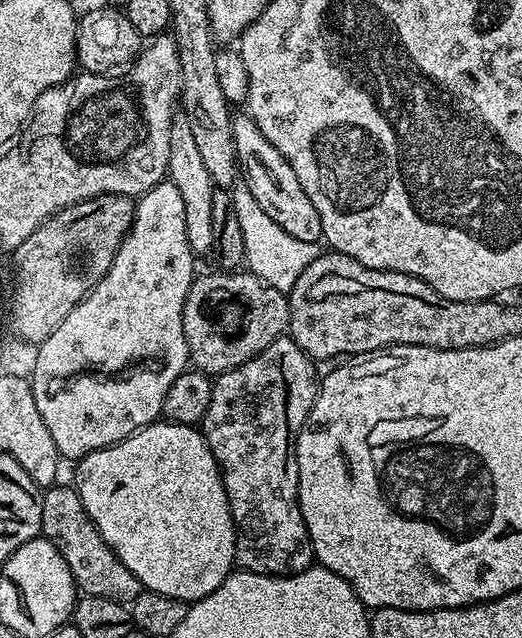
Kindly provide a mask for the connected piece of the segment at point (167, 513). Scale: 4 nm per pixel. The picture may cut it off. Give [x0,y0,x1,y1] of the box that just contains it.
[76,422,235,605]

